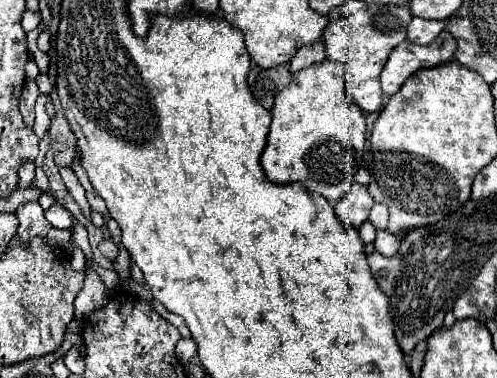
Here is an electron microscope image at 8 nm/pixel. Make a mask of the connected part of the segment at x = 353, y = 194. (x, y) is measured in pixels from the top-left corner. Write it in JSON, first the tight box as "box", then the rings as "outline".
{"box":[336,183,374,229],"outline":[[[352,183],[348,193],[338,201],[336,215],[346,227],[360,229],[360,225],[368,219],[372,205],[374,205],[374,199],[370,197],[368,187],[360,183]]]}

